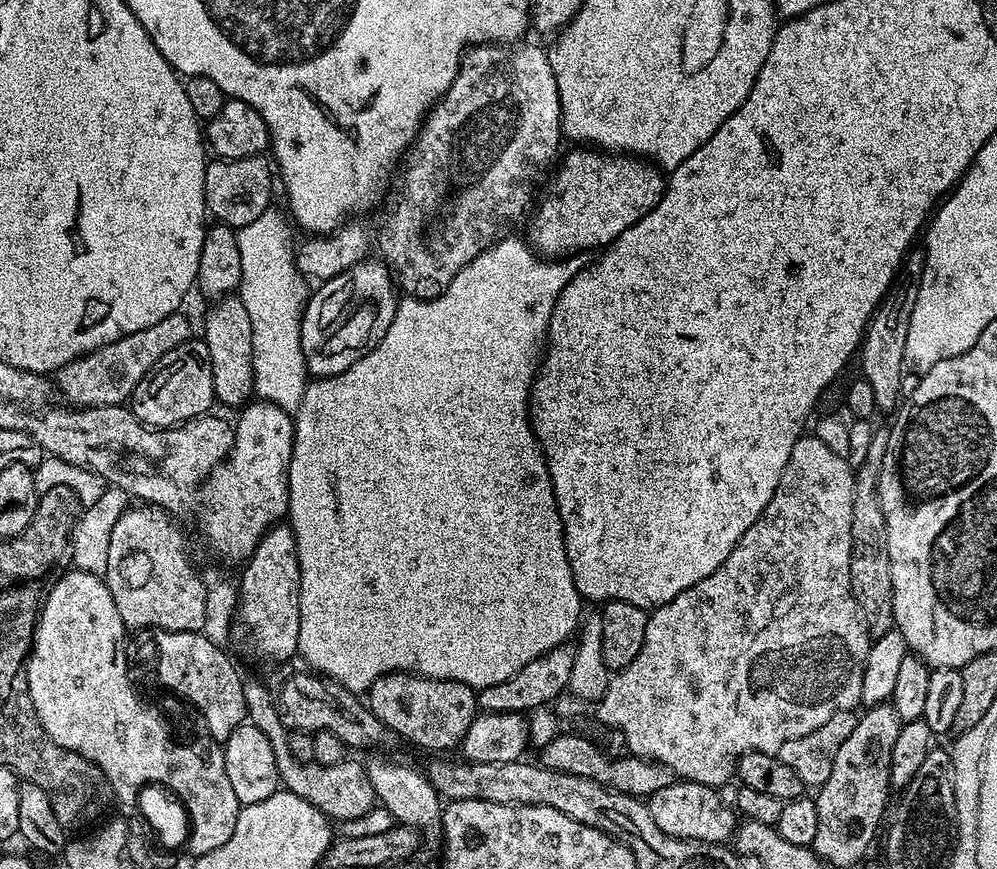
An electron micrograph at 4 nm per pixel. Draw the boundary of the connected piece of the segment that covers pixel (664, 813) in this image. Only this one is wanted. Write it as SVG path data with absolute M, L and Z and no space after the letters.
M677 779L676 783L658 790L647 801L658 830L676 836L680 840L697 840L703 844L727 845L735 837L738 827L738 816L731 807L724 805L721 793L717 789L699 784L693 780Z

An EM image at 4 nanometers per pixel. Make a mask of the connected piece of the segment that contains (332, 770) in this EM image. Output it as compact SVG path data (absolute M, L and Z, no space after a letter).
M245 679L244 694L246 696L246 706L248 707L247 719L255 728L262 730L262 734L266 734L266 738L270 738L270 746L274 748L274 762L278 766L280 783L287 791L298 794L298 798L302 798L302 802L310 802L310 806L314 806L332 822L337 822L336 820L360 820L372 807L377 807L378 801L374 794L374 786L370 786L368 770L363 763L359 764L358 761L351 760L351 758L340 760L337 764L296 761L294 756L290 754L290 750L284 741L286 729L284 723L280 721L280 714L276 711L275 704L272 702L272 693L268 691L267 683L263 679Z

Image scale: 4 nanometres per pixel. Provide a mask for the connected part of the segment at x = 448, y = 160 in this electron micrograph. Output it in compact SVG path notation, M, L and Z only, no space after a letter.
M493 42L491 44L482 44L479 46L472 46L465 51L461 62L460 69L458 70L456 77L454 78L452 84L446 89L444 95L428 109L428 115L424 118L424 123L420 126L420 131L416 134L416 139L411 148L408 149L406 153L406 159L403 161L402 169L404 168L404 173L400 176L400 189L396 192L396 201L392 204L392 213L384 220L384 253L382 253L382 259L385 264L388 265L393 277L398 281L398 288L405 297L411 298L413 300L432 300L435 296L442 295L445 290L450 286L450 282L455 276L460 273L470 262L474 262L474 258L478 258L478 254L483 252L484 249L489 248L491 244L495 244L497 240L507 237L508 232L512 228L512 223L523 214L524 211L527 213L529 211L530 205L533 203L532 191L536 188L536 168L544 168L548 164L548 159L555 154L556 151L559 153L560 140L562 141L562 133L560 130L560 103L558 102L558 86L554 82L554 70L552 69L552 61L550 59L549 53L544 52L536 44L524 44L525 42L516 42L511 46L505 46L500 42Z

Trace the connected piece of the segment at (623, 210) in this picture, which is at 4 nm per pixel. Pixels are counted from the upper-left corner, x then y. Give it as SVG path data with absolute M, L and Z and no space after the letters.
M576 146L573 147L573 152L565 151L563 153L564 161L561 162L560 165L556 168L556 173L552 176L552 181L548 184L548 189L544 192L544 197L539 200L538 203L535 205L534 211L531 213L532 221L528 224L528 236L526 235L526 240L529 245L541 257L544 258L568 258L571 257L573 254L580 254L576 252L584 252L587 248L596 248L595 250L603 249L605 246L612 243L616 237L621 236L627 228L632 228L634 226L634 222L638 222L642 219L646 214L650 214L650 210L654 210L654 206L658 206L658 202L664 196L664 190L666 187L666 176L663 171L657 165L643 159L637 158L634 156L629 156L627 154L609 154L603 150L593 150L591 147L588 146Z

